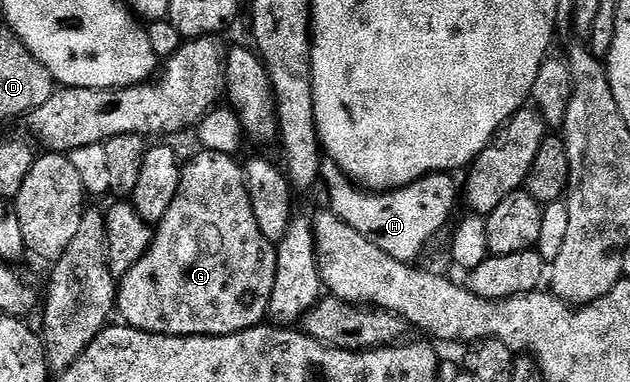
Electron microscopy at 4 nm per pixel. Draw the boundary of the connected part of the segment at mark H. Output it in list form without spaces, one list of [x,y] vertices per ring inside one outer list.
[[[324,161],[322,185],[327,185],[327,202],[330,213],[335,214],[349,228],[361,232],[365,240],[373,240],[381,252],[408,264],[423,254],[423,249],[442,232],[455,210],[455,197],[461,190],[455,187],[450,173],[427,174],[413,184],[390,192],[364,192],[343,173],[337,163]]]

